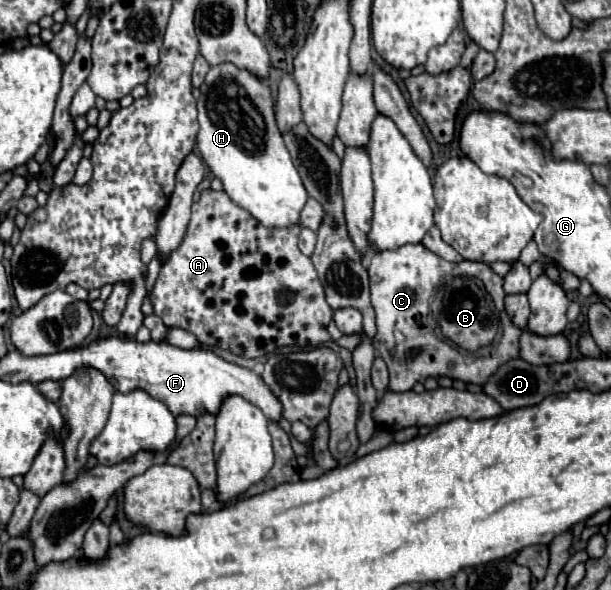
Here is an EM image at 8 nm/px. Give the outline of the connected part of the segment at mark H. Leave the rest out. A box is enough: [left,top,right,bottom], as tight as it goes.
[197,63,309,227]

